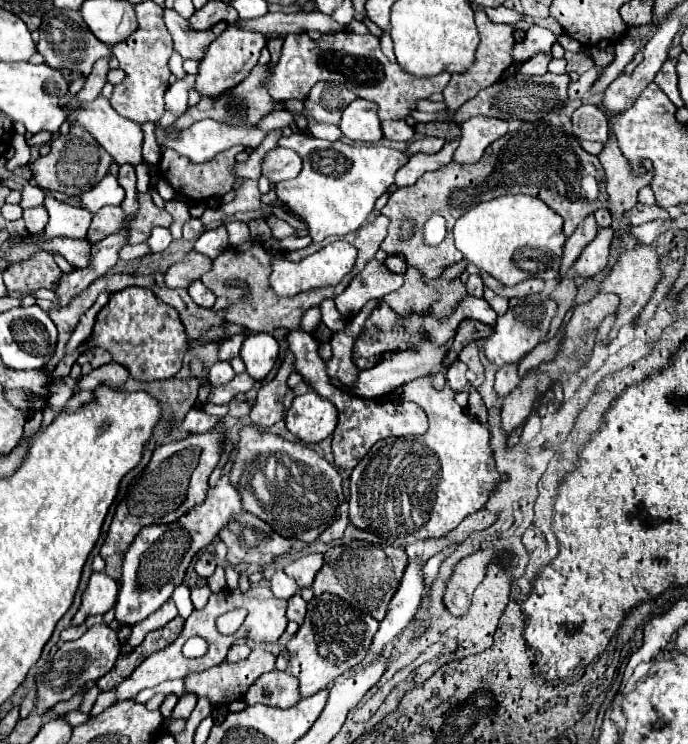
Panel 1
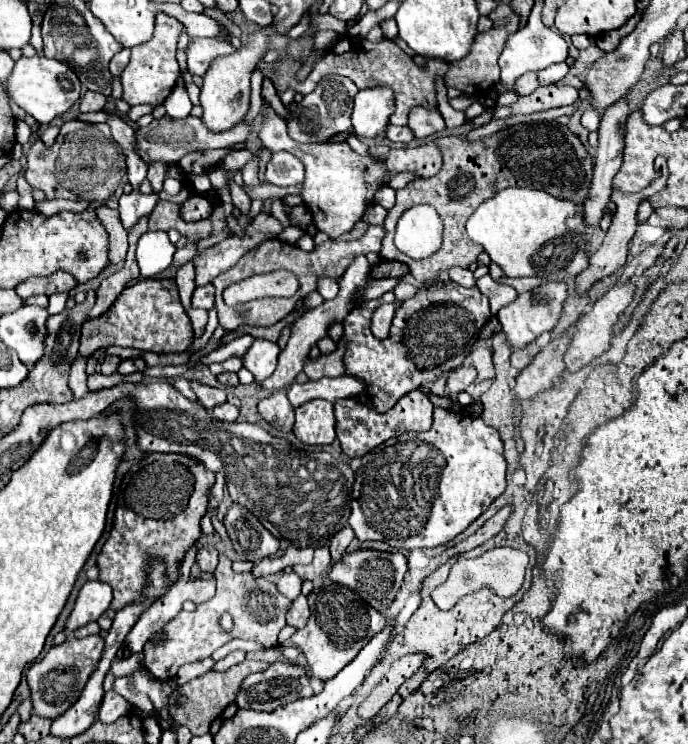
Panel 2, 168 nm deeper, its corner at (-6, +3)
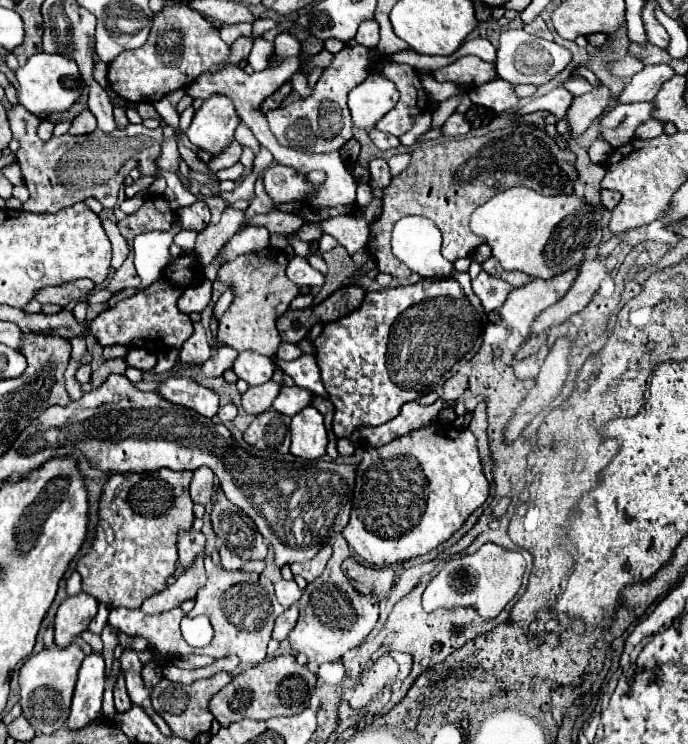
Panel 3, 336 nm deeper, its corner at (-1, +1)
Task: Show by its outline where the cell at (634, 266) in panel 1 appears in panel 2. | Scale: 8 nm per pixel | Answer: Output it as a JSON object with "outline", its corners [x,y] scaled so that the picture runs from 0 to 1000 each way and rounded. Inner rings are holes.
{"outline":[[[895,379],[863,406],[860,419],[855,419],[852,425],[846,425],[840,430],[840,446],[834,446],[834,457],[831,457],[823,478],[820,478],[823,495],[828,500],[843,497],[846,492],[858,489],[863,481],[875,478],[887,468],[887,457],[892,454],[890,441],[898,433],[898,427],[907,422],[907,417],[916,411],[916,406],[922,401],[922,392],[924,392],[924,384],[919,379]]]}

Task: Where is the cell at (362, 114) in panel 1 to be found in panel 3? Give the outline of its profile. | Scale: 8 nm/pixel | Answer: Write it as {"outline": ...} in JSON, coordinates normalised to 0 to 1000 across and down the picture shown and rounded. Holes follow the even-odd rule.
{"outline":[[[539,97],[531,110],[507,124],[507,148],[513,167],[539,175],[580,134],[574,113],[551,97]]]}

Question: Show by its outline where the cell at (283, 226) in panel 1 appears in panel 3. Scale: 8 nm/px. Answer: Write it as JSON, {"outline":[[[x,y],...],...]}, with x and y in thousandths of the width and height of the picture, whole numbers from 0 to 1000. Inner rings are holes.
{"outline":[[[359,304],[353,309],[347,309],[324,333],[324,344],[327,349],[339,349],[350,341],[362,341],[362,339],[374,339],[374,336],[385,336],[391,331],[391,309],[388,306],[376,306],[376,304]]]}

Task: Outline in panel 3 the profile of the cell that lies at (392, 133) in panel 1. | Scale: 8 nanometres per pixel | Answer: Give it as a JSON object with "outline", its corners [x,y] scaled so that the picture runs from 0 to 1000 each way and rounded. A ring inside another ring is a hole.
{"outline":[[[539,175],[536,177],[536,183],[539,183],[539,188],[545,191],[545,196],[551,199],[551,202],[565,202],[565,199],[577,199],[583,191],[580,191],[580,185],[577,183],[568,183],[568,180],[560,180],[560,177],[554,177],[554,175]]]}

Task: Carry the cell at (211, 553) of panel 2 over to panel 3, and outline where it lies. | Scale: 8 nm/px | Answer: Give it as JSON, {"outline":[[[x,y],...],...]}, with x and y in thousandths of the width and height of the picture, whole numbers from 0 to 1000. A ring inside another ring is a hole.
{"outline":[[[266,712],[263,718],[257,718],[257,737],[263,761],[278,761],[281,750],[298,739],[298,720],[283,712]]]}

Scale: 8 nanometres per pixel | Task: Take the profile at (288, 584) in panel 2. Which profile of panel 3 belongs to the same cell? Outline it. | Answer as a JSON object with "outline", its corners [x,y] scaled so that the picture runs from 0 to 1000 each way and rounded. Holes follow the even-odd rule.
{"outline":[[[406,780],[400,785],[400,798],[403,798],[403,806],[408,809],[411,817],[432,812],[432,806],[438,804],[438,793],[429,785],[429,780]]]}

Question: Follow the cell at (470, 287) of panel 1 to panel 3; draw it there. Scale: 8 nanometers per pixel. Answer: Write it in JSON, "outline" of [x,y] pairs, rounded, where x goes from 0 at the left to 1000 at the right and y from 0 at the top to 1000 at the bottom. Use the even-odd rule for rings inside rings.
{"outline":[[[589,290],[571,306],[571,341],[612,374],[653,374],[658,355],[641,344],[641,312],[632,298],[612,290]]]}

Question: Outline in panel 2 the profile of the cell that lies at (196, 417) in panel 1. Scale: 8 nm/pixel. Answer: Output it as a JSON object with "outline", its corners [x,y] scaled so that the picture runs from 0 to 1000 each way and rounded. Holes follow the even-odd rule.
{"outline":[[[326,540],[326,543],[320,543],[320,546],[311,546],[308,551],[302,551],[311,562],[317,562],[317,565],[326,565],[326,567],[340,567],[343,562],[346,562],[346,548],[343,546],[337,546],[337,543],[331,543],[331,540]]]}

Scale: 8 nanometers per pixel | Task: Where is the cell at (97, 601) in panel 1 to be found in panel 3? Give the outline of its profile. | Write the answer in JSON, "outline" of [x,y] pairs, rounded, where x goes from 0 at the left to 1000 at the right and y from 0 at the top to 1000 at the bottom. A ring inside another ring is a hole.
{"outline":[[[118,796],[100,801],[83,820],[80,828],[80,868],[100,868],[118,849],[126,847],[129,836],[141,825],[141,806]]]}

